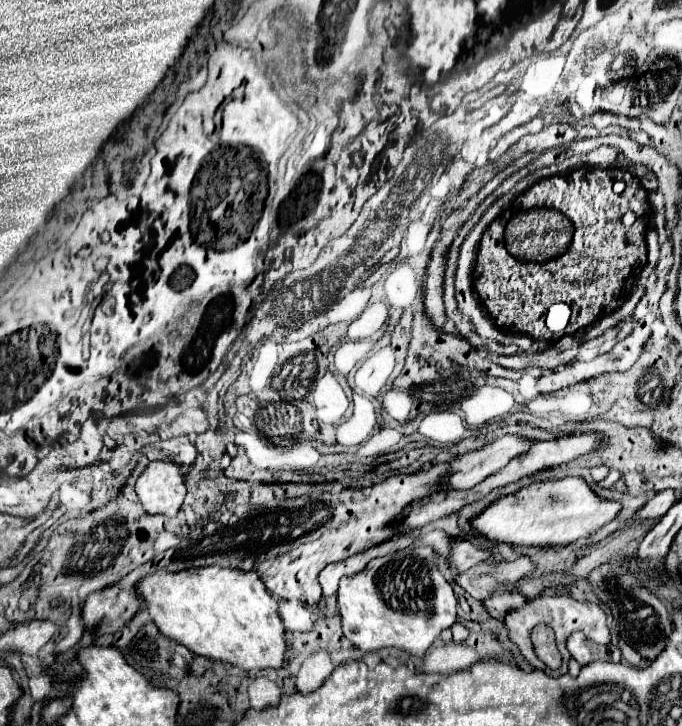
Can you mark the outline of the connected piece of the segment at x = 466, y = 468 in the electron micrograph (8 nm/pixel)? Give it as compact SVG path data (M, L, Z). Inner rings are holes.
M504 435L478 451L460 455L450 463L446 475L446 489L472 489L476 483L484 481L488 475L500 471L504 465L524 455L534 441L524 441L524 437Z

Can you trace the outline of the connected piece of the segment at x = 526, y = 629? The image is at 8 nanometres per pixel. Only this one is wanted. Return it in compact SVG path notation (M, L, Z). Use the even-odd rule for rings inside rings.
M540 595L536 597L532 603L528 603L526 607L522 609L514 609L506 615L506 627L508 627L508 633L510 633L510 639L520 647L522 655L528 659L530 665L534 665L536 669L548 673L550 677L560 677L568 671L568 662L571 658L568 649L566 649L566 639L570 637L570 633L574 631L582 631L588 639L592 639L594 643L602 643L602 645L608 645L610 643L610 629L606 625L606 613L604 609L598 605L598 603L592 603L592 601L578 601L574 597L568 597L568 595ZM536 625L548 625L554 635L556 635L556 645L558 645L558 651L562 656L562 664L556 671L548 669L540 659L538 655L534 653L534 645L532 645L532 639L530 639L530 633Z

